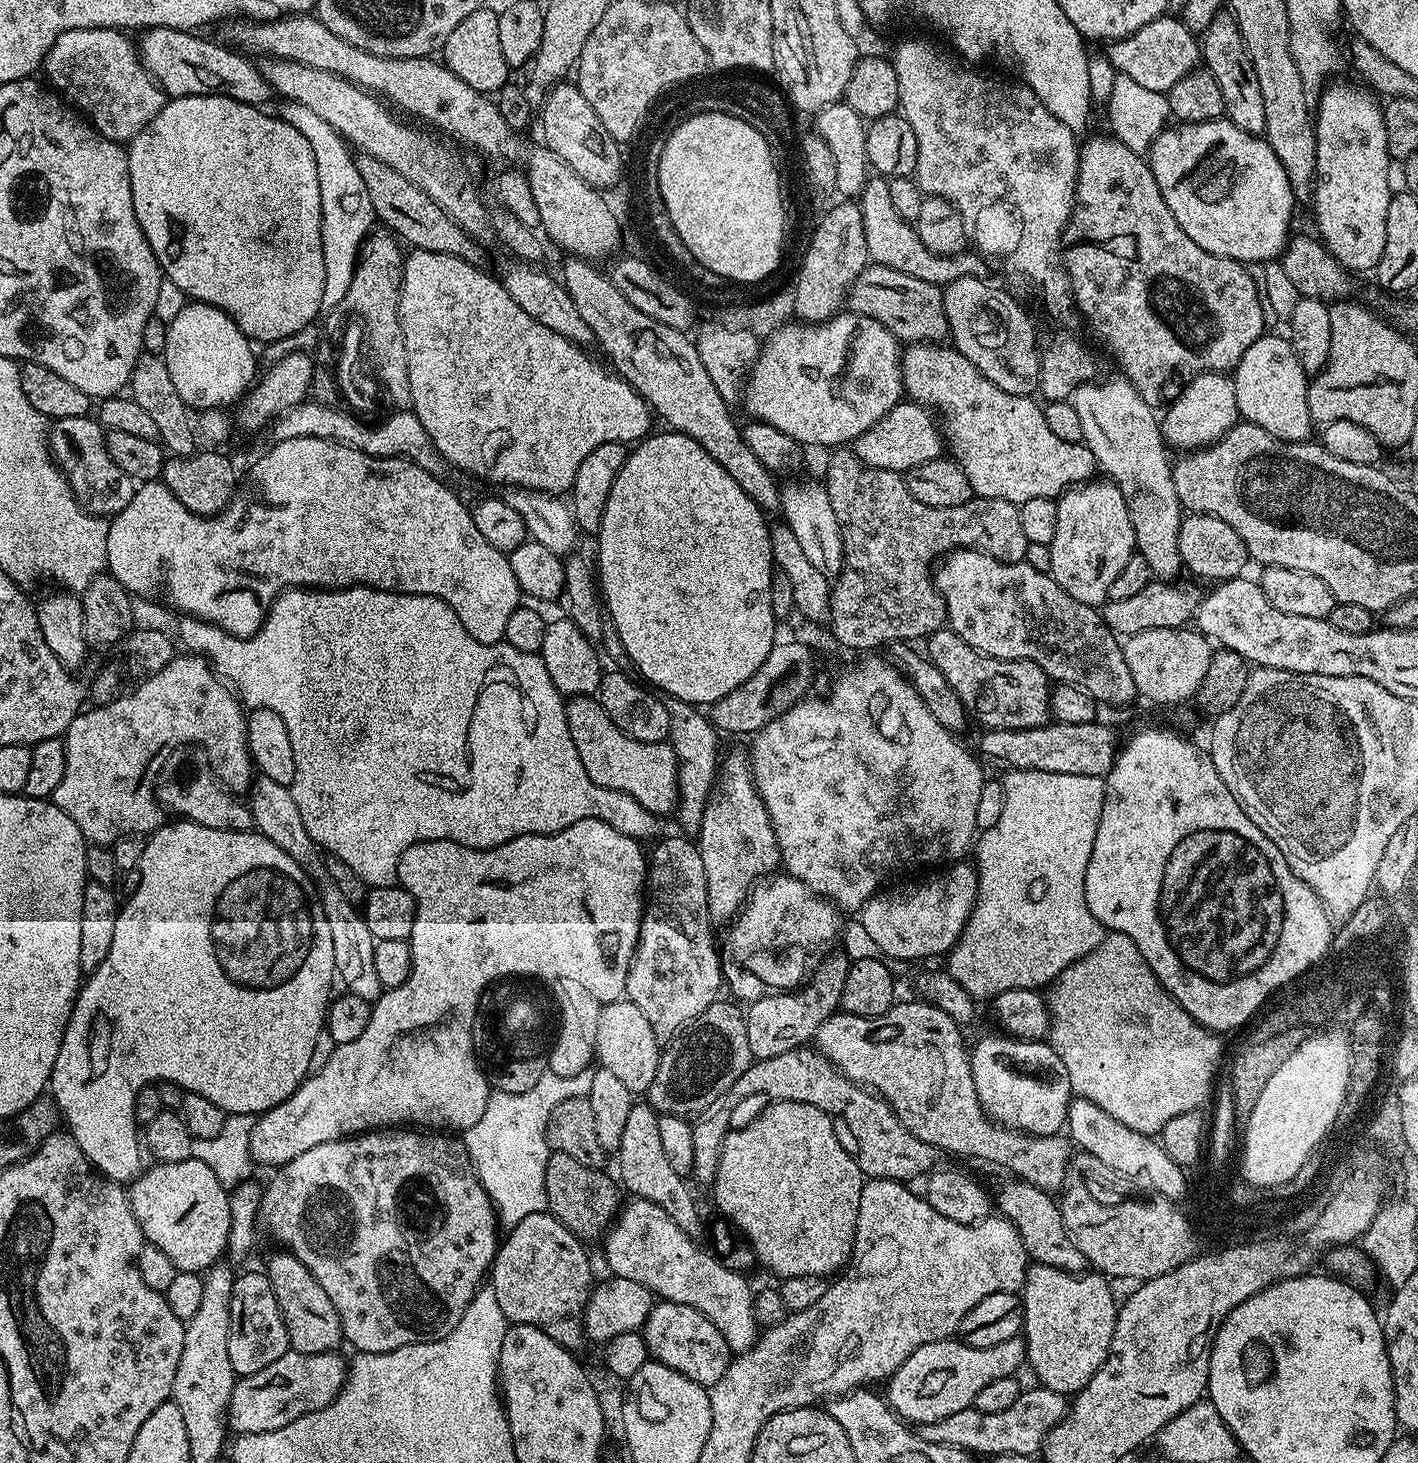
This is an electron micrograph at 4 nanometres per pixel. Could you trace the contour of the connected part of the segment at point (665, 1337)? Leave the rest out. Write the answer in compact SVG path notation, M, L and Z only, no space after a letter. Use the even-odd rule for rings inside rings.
M660 1300L653 1303L642 1335L651 1359L670 1366L670 1370L686 1374L686 1378L709 1390L715 1386L718 1378L722 1378L722 1374L726 1374L734 1359L730 1346L726 1346L726 1338L718 1334L718 1326L714 1326L714 1322L710 1322L710 1318L706 1318L698 1310L682 1306L678 1302Z

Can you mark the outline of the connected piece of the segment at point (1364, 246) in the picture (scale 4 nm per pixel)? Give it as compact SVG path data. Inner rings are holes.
M1332 84L1319 93L1320 105L1315 105L1316 179L1312 208L1316 211L1316 228L1329 254L1349 273L1371 273L1386 250L1386 210L1394 188L1388 185L1388 143L1386 122L1381 101L1367 87L1356 84Z

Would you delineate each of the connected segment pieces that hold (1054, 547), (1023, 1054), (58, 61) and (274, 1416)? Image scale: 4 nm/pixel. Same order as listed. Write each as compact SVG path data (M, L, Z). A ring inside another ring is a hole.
M1093 478L1069 488L1056 500L1056 509L1058 526L1046 548L1050 574L1070 598L1083 604L1103 605L1114 577L1136 552L1134 522L1130 522L1126 498L1111 479Z
M984 1036L970 1048L974 1090L982 1102L984 1112L997 1124L1013 1128L1015 1132L1026 1132L1030 1136L1057 1135L1068 1123L1068 1107L1074 1099L1070 1086L1070 1074L1066 1074L1066 1065L1053 1050L1051 1043L1039 1040L1018 1040L1014 1036Z
M75 28L74 30L66 30L56 39L54 46L50 46L50 50L44 55L44 63L42 65L42 72L45 72L45 74L48 75L49 81L47 80L47 83L51 85L61 97L71 101L71 103L87 117L96 131L102 133L107 140L115 140L117 142L131 142L141 130L147 128L148 123L164 109L166 103L164 89L153 80L152 75L144 68L144 61L138 51L137 45L133 43L133 41L131 44L124 36L127 35L118 28Z
M289 1350L286 1354L282 1354L282 1358L278 1358L278 1362L270 1362L270 1366L258 1370L258 1374L239 1377L228 1403L229 1429L236 1434L266 1434L270 1430L282 1430L282 1426L290 1426L290 1422L314 1410L330 1406L330 1402L342 1390L344 1381L348 1378L348 1364L340 1355L339 1351L302 1354Z

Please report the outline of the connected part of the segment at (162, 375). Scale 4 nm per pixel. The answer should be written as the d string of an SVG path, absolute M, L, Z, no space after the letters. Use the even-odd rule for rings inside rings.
M143 351L140 353L138 362L134 362L132 377L128 380L130 389L130 399L138 402L146 414L150 414L150 419L154 421L154 426L158 426L160 435L159 443L172 456L192 456L198 450L198 428L194 423L193 413L188 404L182 402L174 381L170 379L170 370L166 370L166 362L163 355Z

